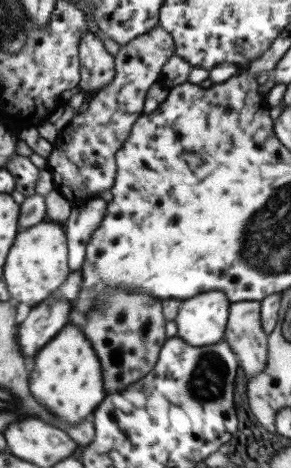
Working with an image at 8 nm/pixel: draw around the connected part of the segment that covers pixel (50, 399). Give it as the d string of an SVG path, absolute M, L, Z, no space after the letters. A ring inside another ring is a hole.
M68 323L36 356L36 370L32 372L32 392L36 394L36 398L40 398L40 402L44 402L44 406L48 406L48 410L52 410L55 415L69 423L78 424L92 417L108 395L104 384L103 364L100 362L95 346L85 331L72 323Z

